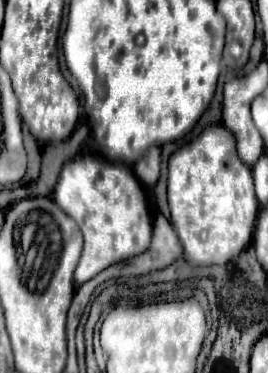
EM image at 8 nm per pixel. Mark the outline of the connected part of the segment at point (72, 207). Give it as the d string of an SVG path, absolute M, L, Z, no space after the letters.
M91 154L65 162L53 192L53 200L77 222L85 238L85 246L75 268L77 286L91 280L111 264L141 254L149 248L151 218L147 212L145 194L139 180L135 180L133 170L123 162L111 162Z

